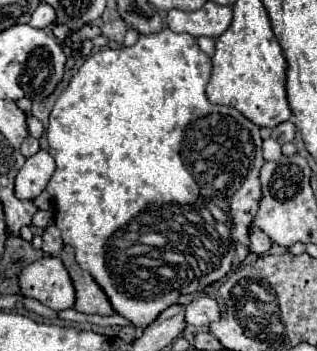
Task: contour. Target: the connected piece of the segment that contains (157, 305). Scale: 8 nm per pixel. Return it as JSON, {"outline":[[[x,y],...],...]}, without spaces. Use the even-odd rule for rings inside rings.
{"outline":[[[164,28],[154,34],[142,34],[134,46],[122,48],[106,48],[86,58],[86,62],[72,76],[66,90],[58,96],[48,122],[48,152],[56,160],[56,172],[50,178],[46,192],[54,202],[54,222],[62,232],[64,244],[70,244],[76,250],[76,262],[80,268],[92,274],[92,278],[102,286],[106,296],[110,298],[116,314],[134,322],[136,332],[140,334],[144,326],[148,326],[162,310],[176,302],[182,294],[202,292],[208,284],[224,278],[236,260],[242,260],[250,252],[250,226],[258,212],[262,200],[260,186],[260,168],[264,164],[262,158],[262,138],[260,128],[252,124],[246,116],[242,116],[234,108],[212,106],[206,98],[206,84],[210,80],[212,60],[200,52],[198,42],[190,34],[176,34],[170,28]]]}

